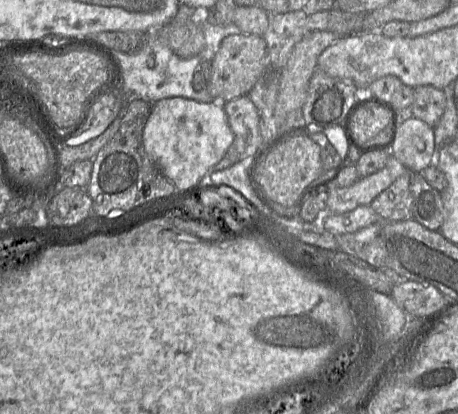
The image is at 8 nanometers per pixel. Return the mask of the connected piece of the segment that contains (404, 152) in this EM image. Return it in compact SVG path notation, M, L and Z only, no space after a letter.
M410 118L398 126L388 152L411 173L422 173L435 163L437 151L434 130L423 122Z

